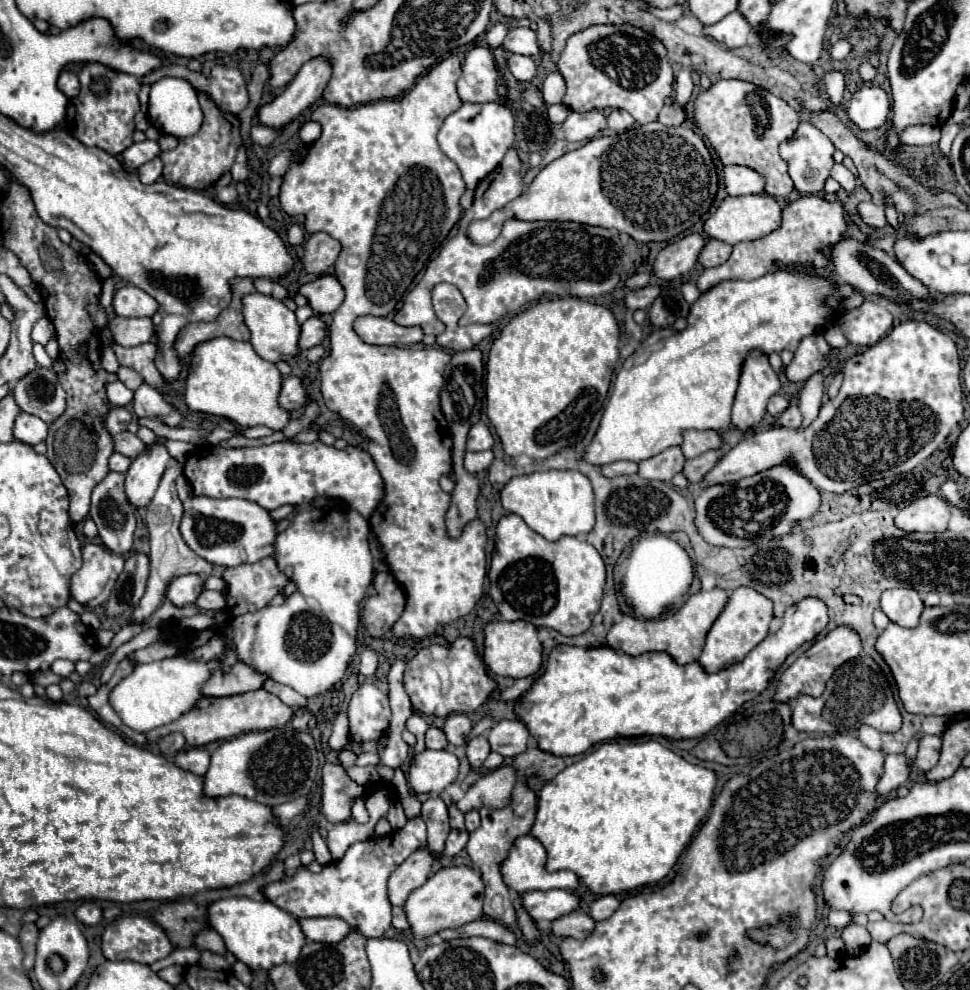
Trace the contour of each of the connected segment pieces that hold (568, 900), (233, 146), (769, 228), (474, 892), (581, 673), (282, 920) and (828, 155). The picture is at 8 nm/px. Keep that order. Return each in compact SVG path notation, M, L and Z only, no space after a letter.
M546 890L546 892L526 892L522 904L528 914L538 920L554 922L580 906L580 896L572 890Z
M200 92L198 96L200 96L202 112L204 112L204 122L202 122L200 130L194 136L180 138L178 146L174 150L162 152L160 158L164 164L162 178L166 182L172 182L172 184L184 186L184 188L192 188L192 190L206 190L206 188L214 186L222 174L230 172L238 148L242 146L242 138L240 120L237 116L218 110L216 104L206 94Z
M766 194L736 196L736 198L730 196L704 222L704 232L710 238L716 238L728 244L738 244L738 242L750 242L750 240L768 236L770 232L778 230L780 224L782 224L782 208L774 196L766 196Z
M446 866L440 868L434 876L426 880L426 884L416 888L408 896L404 910L414 936L428 938L444 928L460 928L468 922L478 920L482 916L482 896L484 896L484 884L478 868Z
M804 598L798 604L786 608L782 616L782 626L768 634L742 662L724 668L722 672L706 672L700 662L678 664L666 652L646 652L642 656L626 656L608 646L600 648L578 648L578 646L556 646L550 652L544 674L534 682L534 686L516 702L516 714L528 726L530 734L538 740L544 752L556 756L576 756L590 750L590 746L614 740L618 736L666 736L672 740L680 738L700 738L716 728L720 722L730 718L744 702L760 696L774 672L784 664L784 660L798 650L804 642L810 642L828 624L828 608L818 598Z
M232 896L216 900L208 908L210 924L224 938L226 948L252 970L270 970L272 966L298 960L298 952L306 944L306 936L288 912L270 904L270 900L252 900L246 896Z
M800 122L794 138L780 144L780 156L788 162L794 186L798 192L804 192L804 194L812 194L812 192L818 192L824 188L824 182L830 174L830 168L834 166L832 154L834 154L832 140L808 122Z

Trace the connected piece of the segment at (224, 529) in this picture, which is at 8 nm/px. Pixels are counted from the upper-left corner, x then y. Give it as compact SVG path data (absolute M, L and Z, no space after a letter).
M178 476L176 488L184 504L180 532L186 544L198 556L206 558L216 566L238 566L238 564L258 562L274 554L274 540L278 538L278 528L270 512L264 510L260 504L254 504L250 500L240 500L240 498L214 500L206 496L194 496L184 476Z

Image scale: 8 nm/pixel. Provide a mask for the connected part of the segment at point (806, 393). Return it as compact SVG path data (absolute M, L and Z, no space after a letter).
M814 374L814 376L810 376L810 380L806 380L806 386L800 392L800 402L798 402L800 412L804 416L802 426L808 426L818 416L818 410L822 404L822 394L824 394L822 388L824 388L824 376L822 374Z

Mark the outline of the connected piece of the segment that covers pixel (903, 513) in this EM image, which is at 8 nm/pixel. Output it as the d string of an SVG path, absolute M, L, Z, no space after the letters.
M928 494L902 508L894 522L906 532L944 532L950 512L952 506L948 500L942 500L938 494Z

